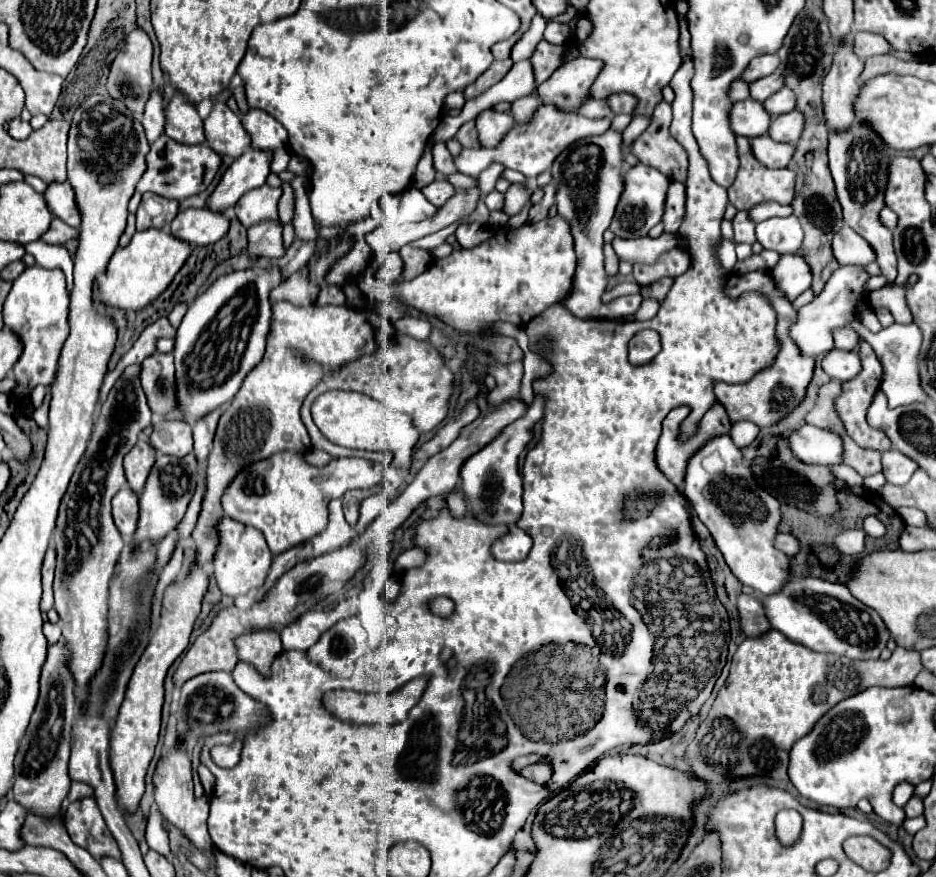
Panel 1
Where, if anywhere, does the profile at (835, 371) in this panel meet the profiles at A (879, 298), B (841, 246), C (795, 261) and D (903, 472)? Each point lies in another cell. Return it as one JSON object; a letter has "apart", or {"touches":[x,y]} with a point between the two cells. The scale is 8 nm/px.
{"A":"apart","B":"apart","C":"apart","D":"apart"}

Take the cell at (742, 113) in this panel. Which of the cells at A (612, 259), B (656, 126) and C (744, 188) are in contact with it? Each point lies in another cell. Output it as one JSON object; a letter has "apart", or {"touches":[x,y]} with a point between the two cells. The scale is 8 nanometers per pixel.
{"A":"apart","B":"apart","C":{"touches":[744,136]}}

